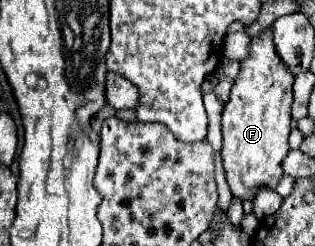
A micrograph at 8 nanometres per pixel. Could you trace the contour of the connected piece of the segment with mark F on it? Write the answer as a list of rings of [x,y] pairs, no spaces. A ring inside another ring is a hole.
[[[266,29],[262,35],[252,39],[252,55],[244,59],[240,65],[240,75],[234,81],[234,87],[230,91],[230,101],[222,115],[222,163],[224,163],[224,175],[226,183],[232,191],[232,197],[238,201],[254,201],[258,187],[276,189],[280,177],[282,177],[282,159],[290,151],[288,147],[288,135],[290,135],[290,107],[292,107],[292,83],[294,77],[282,65],[278,59],[274,45],[272,45],[272,29]]]

